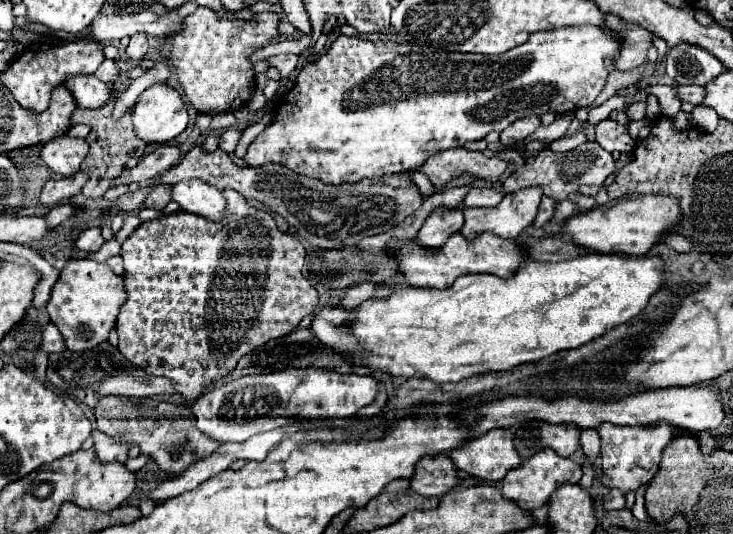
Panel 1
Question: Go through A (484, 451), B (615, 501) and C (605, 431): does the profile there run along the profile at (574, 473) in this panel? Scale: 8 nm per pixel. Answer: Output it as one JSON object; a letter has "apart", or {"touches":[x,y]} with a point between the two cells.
{"A":{"touches":[512,468]},"B":"apart","C":"apart"}

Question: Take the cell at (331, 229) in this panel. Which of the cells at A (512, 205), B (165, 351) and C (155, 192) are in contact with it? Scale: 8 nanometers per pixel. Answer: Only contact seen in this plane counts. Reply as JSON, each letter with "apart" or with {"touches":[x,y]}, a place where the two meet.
{"A":"apart","B":{"touches":[237,192]},"C":{"touches":[161,183]}}

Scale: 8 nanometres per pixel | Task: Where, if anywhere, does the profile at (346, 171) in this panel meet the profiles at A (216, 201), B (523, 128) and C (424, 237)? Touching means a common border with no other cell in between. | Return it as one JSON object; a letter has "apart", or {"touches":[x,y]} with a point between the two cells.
{"A":"apart","B":{"touches":[521,118]},"C":"apart"}

